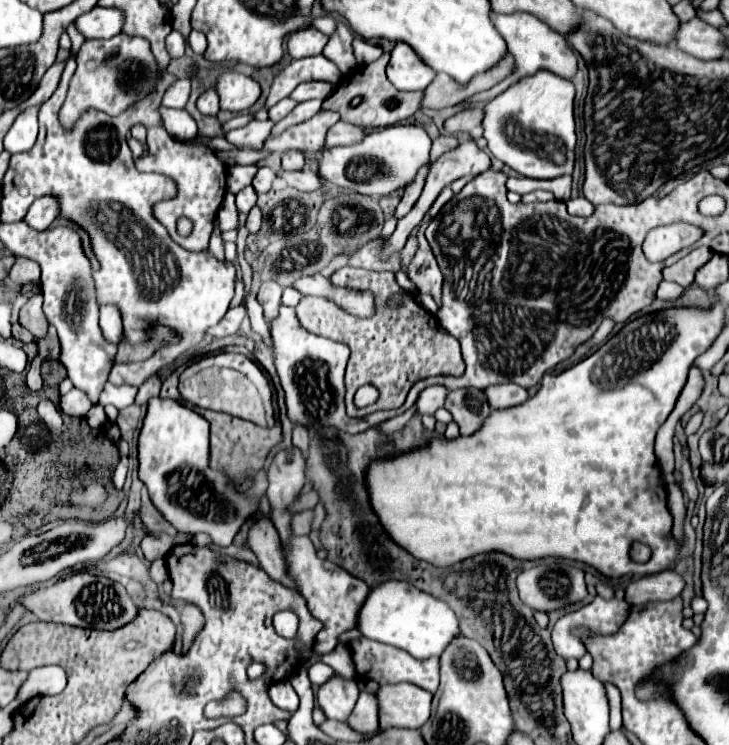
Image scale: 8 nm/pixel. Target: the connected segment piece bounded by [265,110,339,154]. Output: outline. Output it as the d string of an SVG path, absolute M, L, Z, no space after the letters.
M319 110L315 118L287 128L281 136L269 138L265 142L267 150L273 152L289 152L289 150L299 150L305 154L315 154L323 148L323 140L327 130L339 122L339 114L331 110Z

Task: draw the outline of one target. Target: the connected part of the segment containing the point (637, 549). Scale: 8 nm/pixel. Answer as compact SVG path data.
M635 542L635 544L633 544L631 558L633 558L635 562L647 562L647 560L649 560L649 556L651 556L651 550L649 550L645 544L639 544L639 542Z

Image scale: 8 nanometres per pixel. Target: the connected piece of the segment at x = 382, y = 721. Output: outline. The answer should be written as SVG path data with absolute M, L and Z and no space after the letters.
M407 682L387 684L377 690L379 726L385 728L421 728L431 714L433 694Z

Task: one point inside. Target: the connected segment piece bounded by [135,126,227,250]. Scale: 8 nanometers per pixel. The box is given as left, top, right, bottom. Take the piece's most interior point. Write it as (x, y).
(196, 169)

